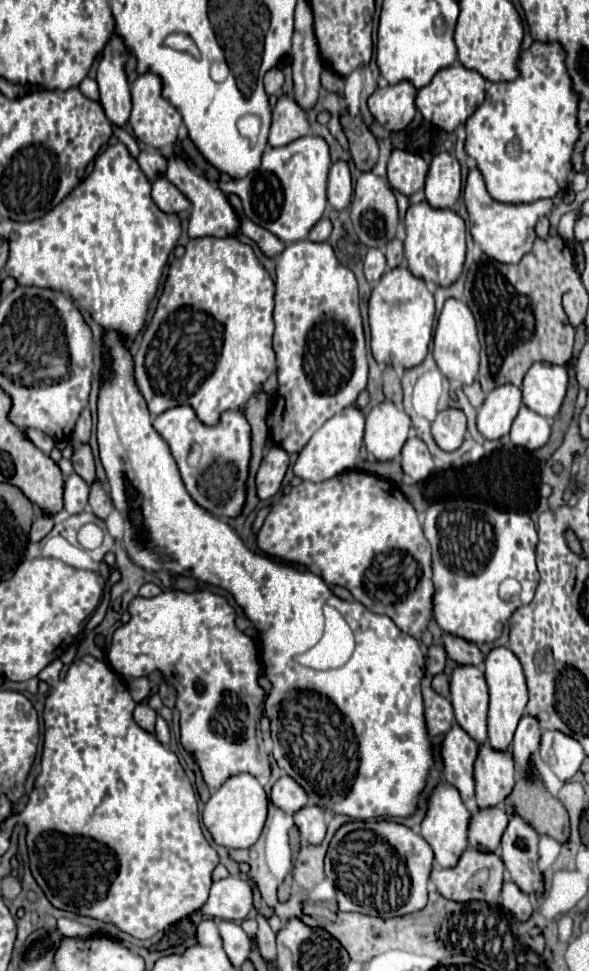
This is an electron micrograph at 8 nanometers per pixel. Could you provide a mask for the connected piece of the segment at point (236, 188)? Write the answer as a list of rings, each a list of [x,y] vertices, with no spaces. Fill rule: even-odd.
[[[301,136],[287,146],[271,148],[263,154],[259,170],[245,178],[221,184],[225,194],[237,194],[243,202],[243,212],[255,224],[273,232],[281,242],[293,244],[305,240],[309,230],[319,222],[327,206],[327,174],[331,168],[329,146],[321,136]]]

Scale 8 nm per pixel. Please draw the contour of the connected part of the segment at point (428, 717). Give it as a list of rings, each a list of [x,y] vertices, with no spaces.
[[[425,673],[421,681],[421,691],[423,700],[425,700],[425,724],[429,736],[439,736],[445,734],[451,724],[453,724],[453,708],[449,700],[443,696],[437,696],[437,693],[431,688],[433,676]]]

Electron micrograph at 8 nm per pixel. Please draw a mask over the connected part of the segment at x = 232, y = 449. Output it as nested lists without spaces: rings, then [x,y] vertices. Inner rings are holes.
[[[175,406],[159,414],[153,420],[153,426],[169,444],[191,498],[219,518],[239,516],[245,502],[245,480],[251,458],[251,430],[243,414],[225,410],[215,426],[205,426],[191,406]],[[193,444],[201,448],[201,458],[191,466],[187,462],[187,454],[191,452]]]

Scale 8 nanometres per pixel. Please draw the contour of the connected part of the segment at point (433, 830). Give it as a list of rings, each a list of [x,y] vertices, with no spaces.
[[[439,782],[429,798],[425,818],[421,822],[421,836],[429,842],[429,846],[435,852],[435,862],[441,868],[451,868],[457,864],[461,852],[467,848],[467,826],[469,826],[469,810],[465,808],[457,788],[453,788],[447,782]]]

